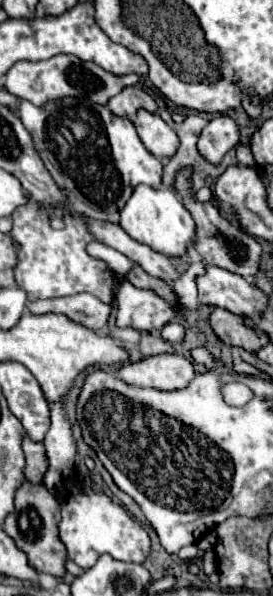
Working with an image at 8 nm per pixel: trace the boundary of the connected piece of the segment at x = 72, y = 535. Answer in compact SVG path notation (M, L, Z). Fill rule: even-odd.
M73 482L63 492L59 492L61 504L61 524L59 538L67 546L67 554L83 570L91 568L101 554L111 554L115 560L143 562L149 556L151 540L141 524L137 524L121 504L115 504L109 496L95 492L85 482ZM75 554L75 556L73 556Z

